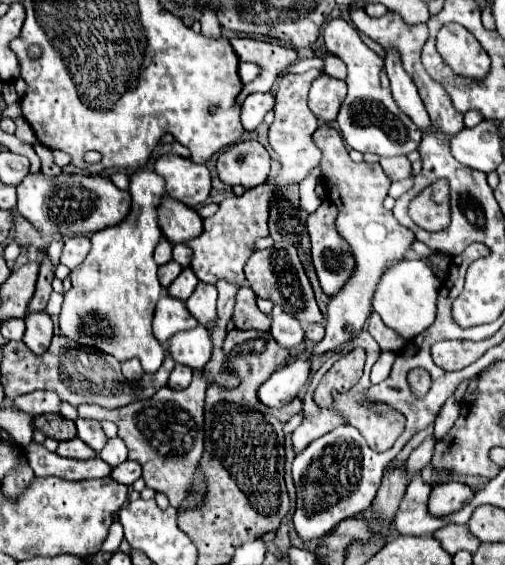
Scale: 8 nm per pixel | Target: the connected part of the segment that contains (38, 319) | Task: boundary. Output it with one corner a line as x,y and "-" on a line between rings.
43,310
43,312
29,312
25,316
25,336
23,342
35,352
35,354
43,354
49,348
49,342
53,338
53,320
51,316

